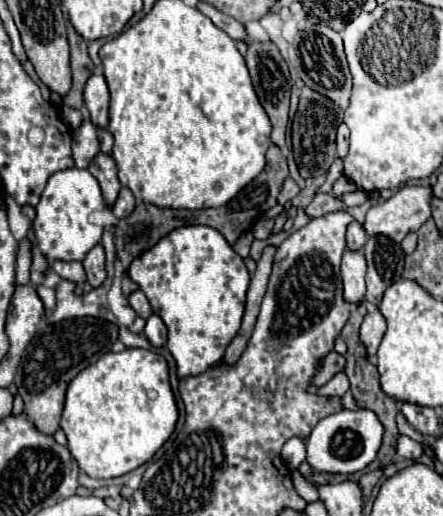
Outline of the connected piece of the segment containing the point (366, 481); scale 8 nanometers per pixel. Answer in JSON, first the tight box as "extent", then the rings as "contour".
{"extent":[360,469,382,495],"contour":[[[376,469],[376,471],[370,471],[370,473],[364,473],[364,475],[362,475],[360,487],[362,487],[364,495],[370,495],[370,491],[374,489],[374,485],[378,483],[380,477],[382,477],[382,469]]]}

